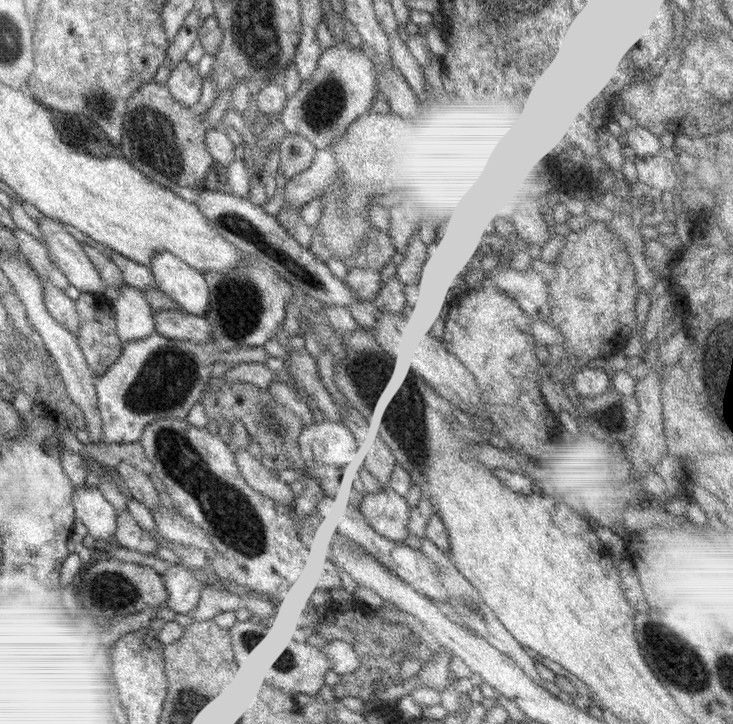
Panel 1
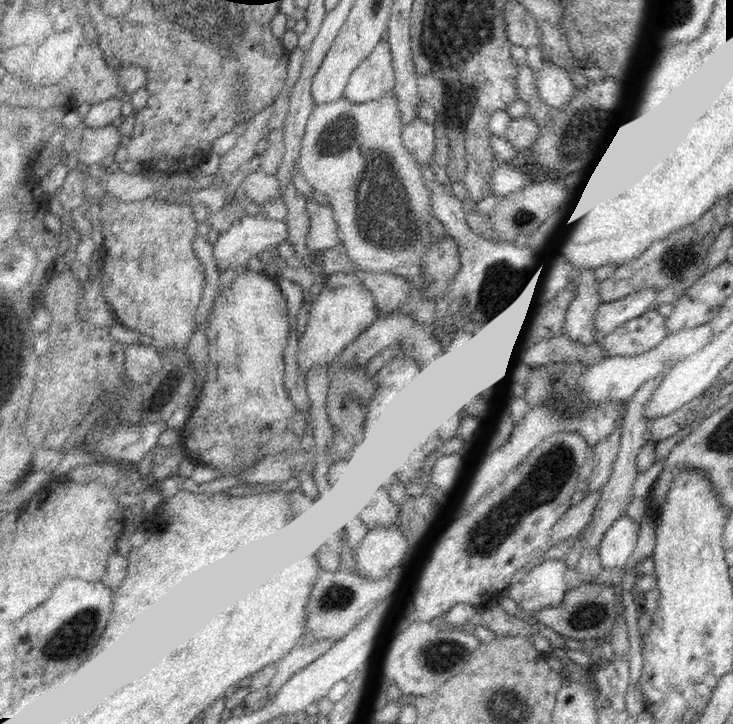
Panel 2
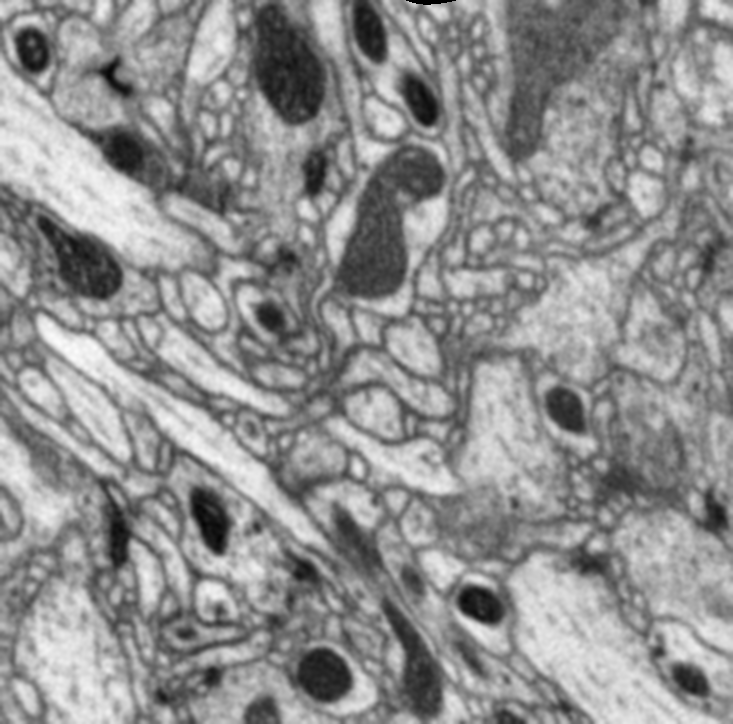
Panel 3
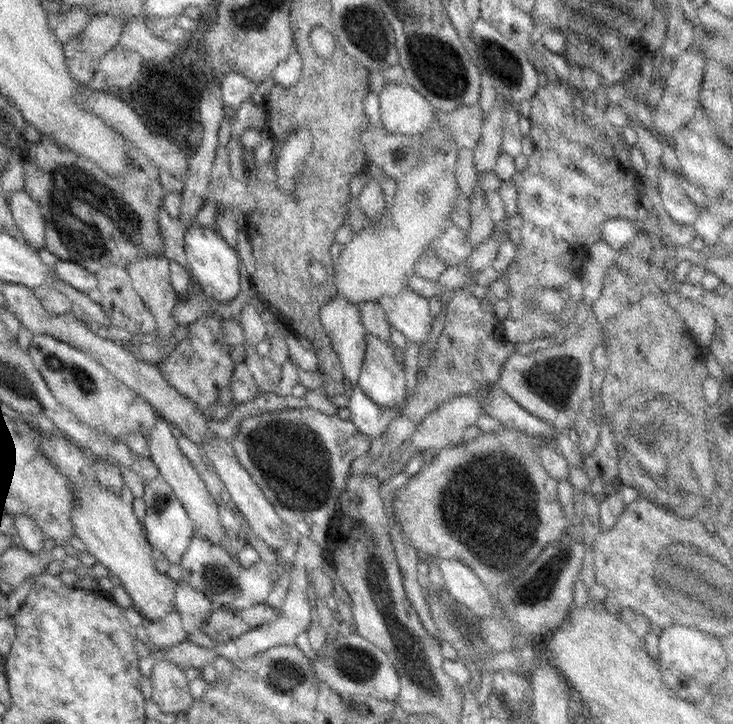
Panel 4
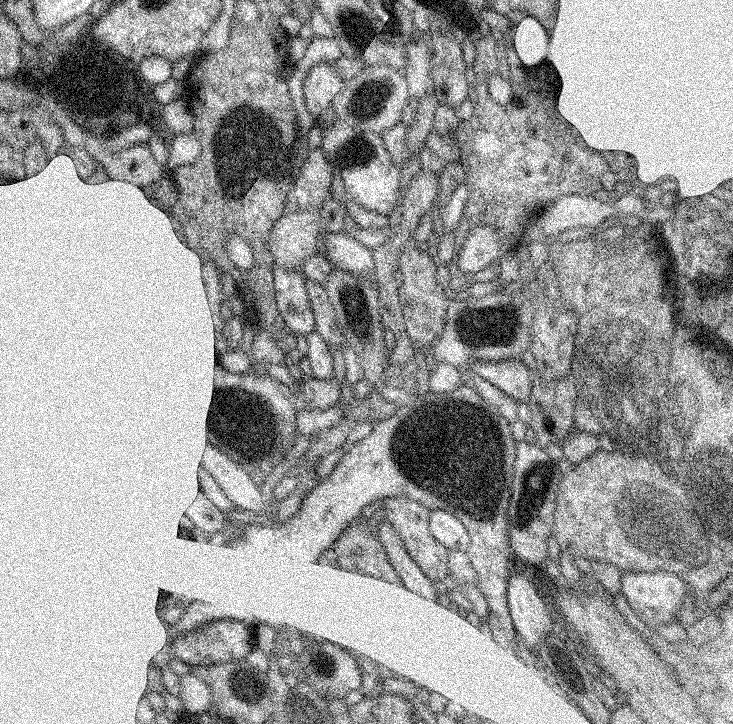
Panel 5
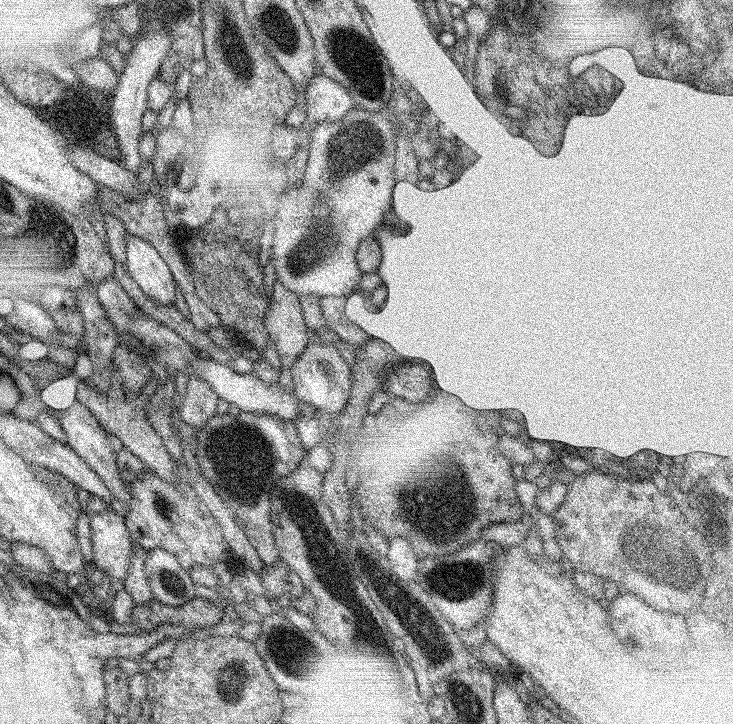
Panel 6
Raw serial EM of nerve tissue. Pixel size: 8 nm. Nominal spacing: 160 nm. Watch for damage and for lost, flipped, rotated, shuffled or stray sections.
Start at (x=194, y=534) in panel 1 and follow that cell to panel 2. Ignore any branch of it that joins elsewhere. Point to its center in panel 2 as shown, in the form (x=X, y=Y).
(x=578, y=517)

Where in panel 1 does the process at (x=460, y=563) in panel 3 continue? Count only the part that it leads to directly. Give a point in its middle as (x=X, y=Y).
(x=386, y=513)

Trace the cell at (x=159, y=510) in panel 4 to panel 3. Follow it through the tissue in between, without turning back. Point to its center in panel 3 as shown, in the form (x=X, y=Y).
(x=151, y=585)

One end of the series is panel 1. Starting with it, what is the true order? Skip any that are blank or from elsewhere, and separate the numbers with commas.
1, 2, 3, 6, 4, 5

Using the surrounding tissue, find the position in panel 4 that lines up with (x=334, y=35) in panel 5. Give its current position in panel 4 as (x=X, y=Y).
(x=407, y=67)

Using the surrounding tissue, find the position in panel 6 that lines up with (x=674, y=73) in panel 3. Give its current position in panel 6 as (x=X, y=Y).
(x=648, y=34)

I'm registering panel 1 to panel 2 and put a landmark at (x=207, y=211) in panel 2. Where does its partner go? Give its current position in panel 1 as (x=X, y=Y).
(x=529, y=236)

